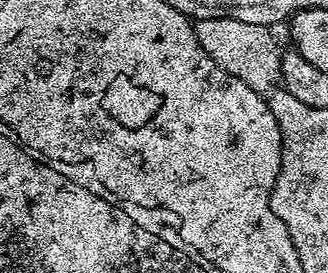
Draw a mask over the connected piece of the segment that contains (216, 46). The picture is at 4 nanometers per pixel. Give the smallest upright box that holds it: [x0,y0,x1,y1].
[194,18,282,94]

